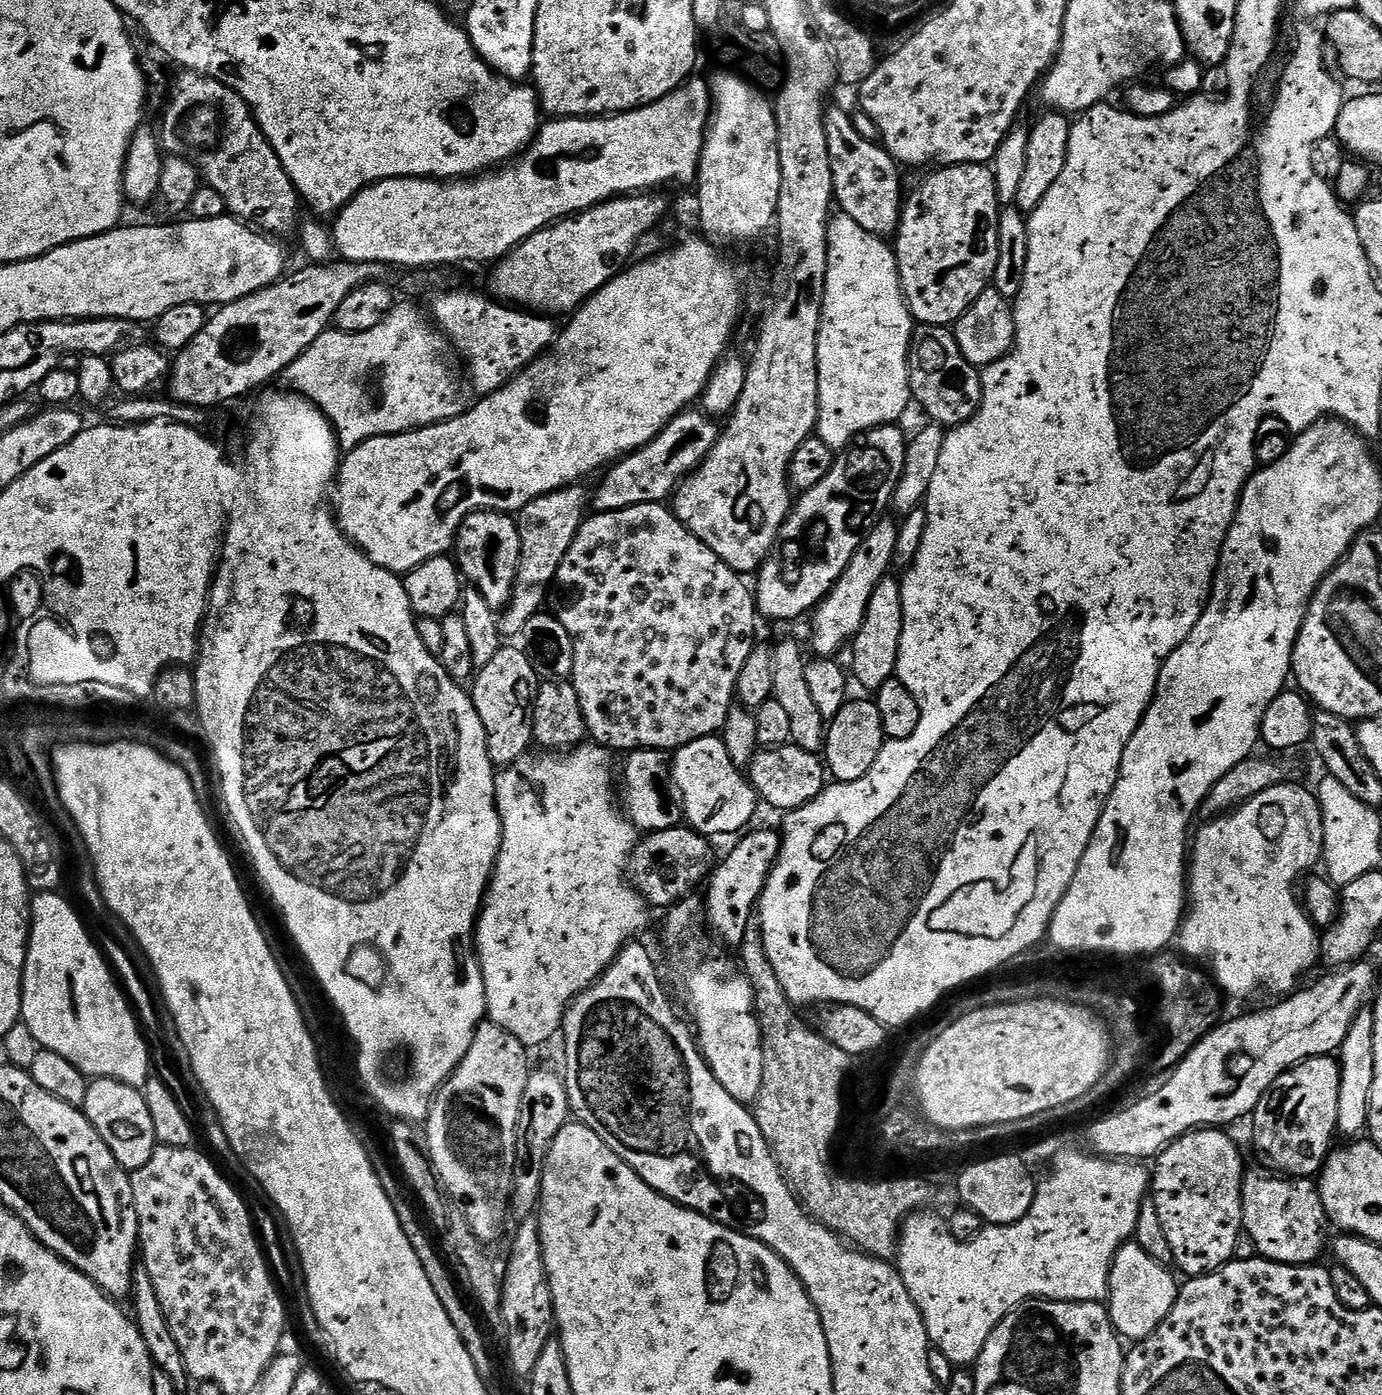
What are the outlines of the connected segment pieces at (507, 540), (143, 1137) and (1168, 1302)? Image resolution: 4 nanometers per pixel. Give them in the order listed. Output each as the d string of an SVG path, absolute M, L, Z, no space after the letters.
M471 512L456 532L454 559L460 575L497 610L508 607L520 561L520 526L506 512Z
M114 1078L89 1079L82 1111L94 1130L98 1130L102 1142L110 1146L110 1154L114 1154L125 1172L137 1172L146 1166L146 1162L150 1162L150 1154L154 1154L158 1145L154 1122L150 1119L150 1109L146 1106L146 1098L141 1089L126 1086L126 1082L118 1082Z
M1134 1242L1123 1244L1116 1251L1108 1279L1106 1307L1113 1326L1125 1341L1146 1339L1154 1334L1154 1330L1158 1330L1166 1314L1170 1314L1176 1301L1178 1280L1172 1277L1173 1269L1169 1268L1161 1261L1150 1258L1150 1254L1146 1254L1146 1250L1142 1250L1142 1246Z

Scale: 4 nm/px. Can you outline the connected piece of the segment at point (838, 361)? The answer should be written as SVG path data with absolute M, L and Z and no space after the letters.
M843 214L833 215L828 222L828 269L818 330L820 417L816 432L826 446L833 450L847 449L855 441L852 440L855 436L871 428L880 428L883 424L895 425L908 404L913 403L908 373L908 351L913 331L912 312L900 285L900 271L893 245L885 237L862 230L854 218Z

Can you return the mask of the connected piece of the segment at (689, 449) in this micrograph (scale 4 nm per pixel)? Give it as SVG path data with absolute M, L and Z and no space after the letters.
M703 411L681 412L646 446L642 446L637 452L627 453L603 473L604 481L597 486L596 492L594 488L591 493L591 507L596 512L617 512L639 504L664 504L681 482L699 468L716 445L721 433L716 424L717 421L711 416L705 416Z

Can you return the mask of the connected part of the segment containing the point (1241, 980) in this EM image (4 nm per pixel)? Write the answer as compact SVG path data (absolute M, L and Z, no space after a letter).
M1296 782L1279 784L1254 798L1250 798L1250 802L1246 802L1241 808L1215 817L1211 822L1208 822L1212 824L1205 826L1204 833L1200 836L1200 844L1194 845L1195 843L1193 843L1191 845L1190 859L1186 864L1186 911L1184 919L1180 921L1178 933L1178 945L1180 944L1181 948L1179 951L1189 961L1199 962L1201 965L1206 966L1212 979L1220 985L1220 991L1225 997L1237 996L1238 999L1244 1000L1247 996L1262 991L1263 988L1268 992L1291 994L1297 991L1299 984L1296 983L1315 966L1316 960L1318 964L1321 959L1320 942L1322 936L1311 918L1309 918L1308 913L1304 911L1301 897L1298 895L1298 885L1305 874L1311 873L1315 869L1312 868L1315 864L1317 867L1321 863L1324 854L1324 823L1322 822L1319 799L1313 793L1311 796L1306 789L1299 788L1298 785L1299 783Z

